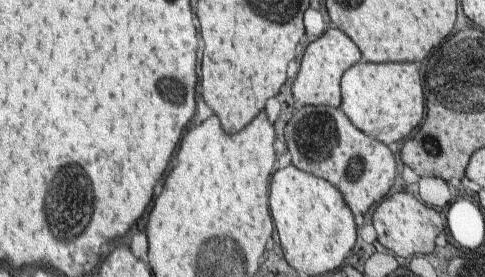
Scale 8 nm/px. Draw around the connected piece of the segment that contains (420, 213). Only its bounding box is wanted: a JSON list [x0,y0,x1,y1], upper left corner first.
[373,192,445,258]

